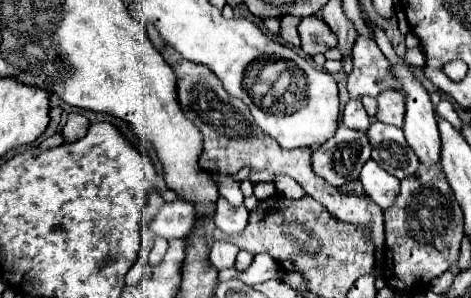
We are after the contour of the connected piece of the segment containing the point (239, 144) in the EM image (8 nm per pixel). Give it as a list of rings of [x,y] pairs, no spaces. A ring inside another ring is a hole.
[[[167,46],[163,52],[163,58],[167,60],[167,64],[175,70],[177,78],[179,78],[179,104],[185,112],[185,116],[195,122],[195,126],[201,130],[203,138],[205,138],[205,148],[201,154],[201,168],[205,168],[207,172],[221,172],[221,174],[237,174],[243,166],[251,166],[251,182],[273,182],[275,174],[289,174],[291,178],[295,178],[301,188],[315,198],[317,202],[321,202],[335,218],[343,220],[343,222],[351,222],[351,224],[371,224],[373,228],[373,242],[375,242],[375,256],[377,256],[377,268],[381,268],[383,264],[383,254],[381,254],[381,246],[385,242],[383,238],[383,212],[377,204],[373,204],[369,198],[359,198],[359,196],[343,196],[339,194],[337,188],[333,188],[331,184],[327,184],[323,178],[315,176],[311,170],[311,150],[309,148],[295,148],[295,150],[285,150],[277,144],[277,140],[269,138],[269,134],[265,134],[261,128],[257,126],[247,126],[249,124],[249,108],[239,100],[233,98],[225,92],[225,88],[221,86],[221,80],[207,68],[201,64],[193,64],[189,60],[185,60],[175,48]]]

